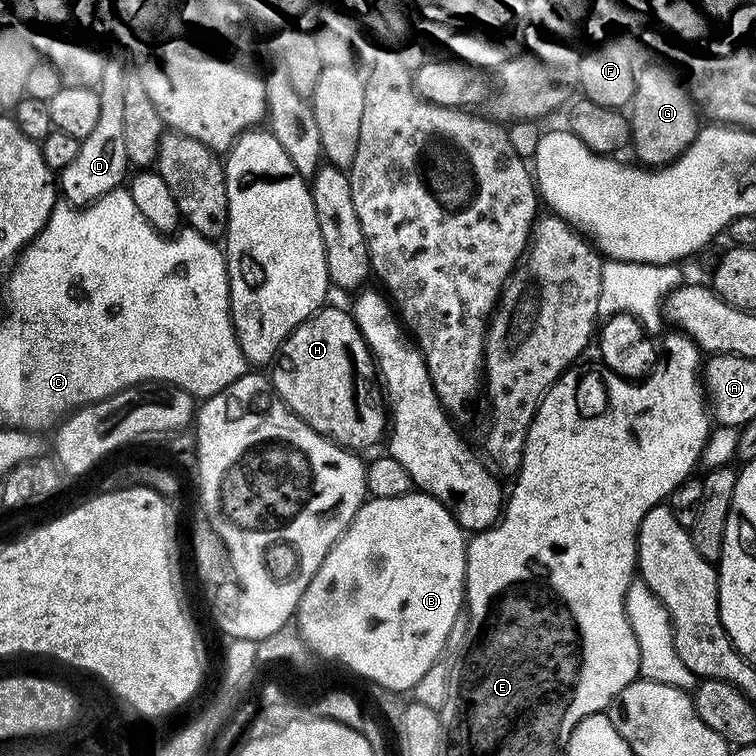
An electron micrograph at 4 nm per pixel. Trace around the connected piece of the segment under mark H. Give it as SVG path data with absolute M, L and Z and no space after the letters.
M325 306L321 308L319 312L315 312L309 320L299 324L298 327L296 327L296 329L286 338L286 342L282 347L280 347L280 351L276 353L276 359L270 368L270 383L272 385L272 391L280 397L283 404L286 405L286 407L289 408L299 420L305 420L315 432L322 434L323 436L327 436L328 439L340 445L341 448L361 450L360 448L368 448L371 444L376 444L379 440L381 443L381 441L385 439L386 408L382 403L381 389L378 387L377 381L374 379L374 361L372 359L372 351L368 349L368 343L362 338L362 334L358 330L356 321L352 318L351 311L344 309L343 312L340 308Z

